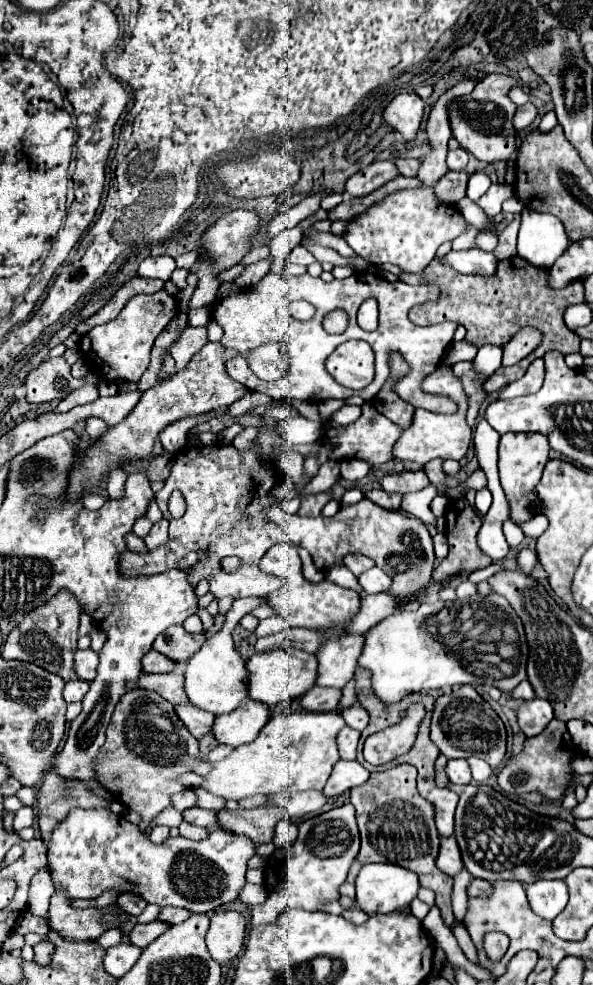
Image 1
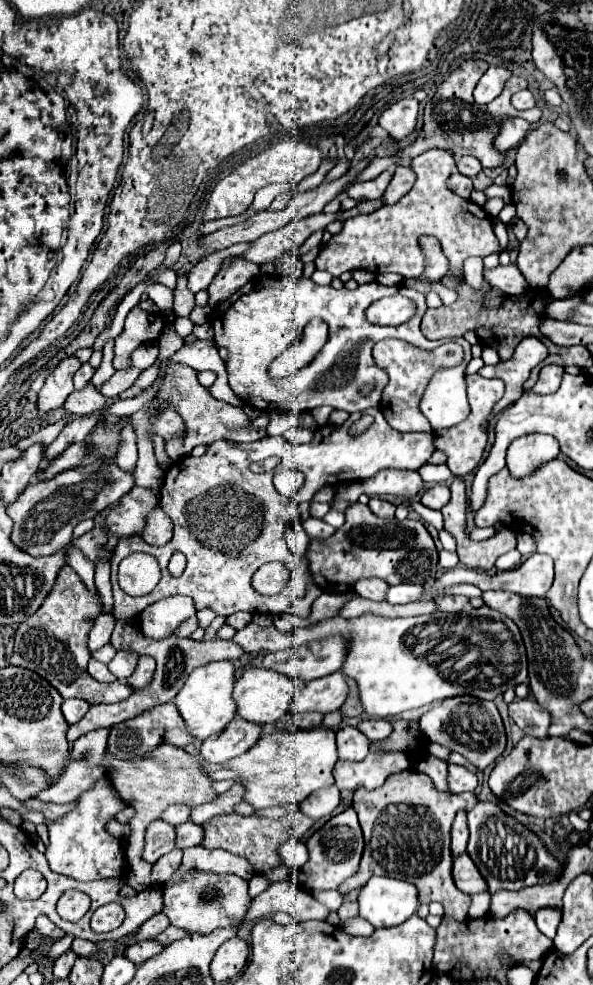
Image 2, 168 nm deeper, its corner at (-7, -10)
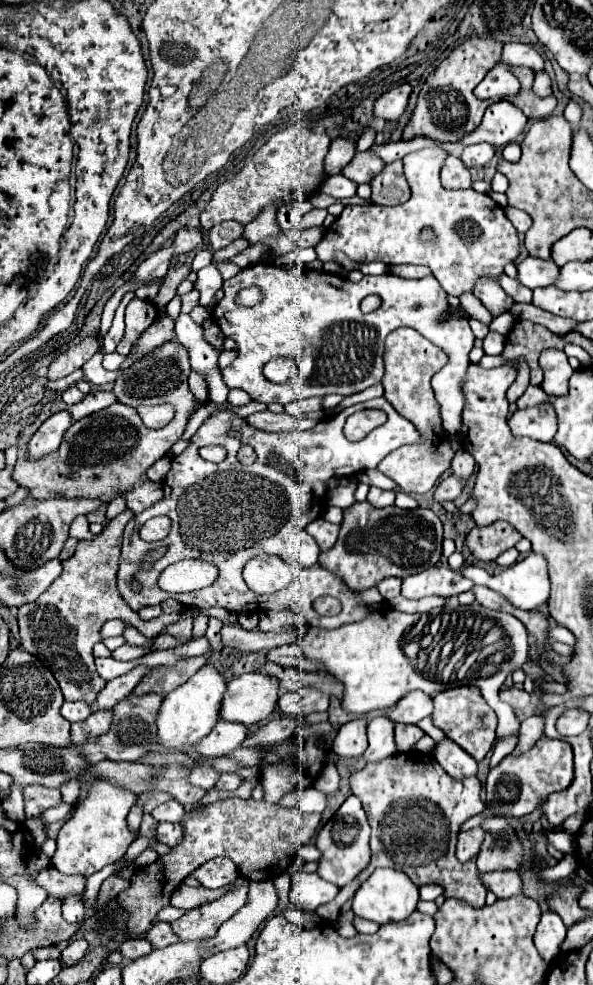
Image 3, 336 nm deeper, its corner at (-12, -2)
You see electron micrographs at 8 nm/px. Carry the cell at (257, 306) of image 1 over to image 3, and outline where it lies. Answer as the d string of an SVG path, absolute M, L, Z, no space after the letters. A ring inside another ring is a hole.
M256 263L242 269L236 277L224 281L224 299L214 307L212 317L220 325L222 333L236 341L238 357L222 369L224 383L232 389L246 391L258 403L282 403L288 405L296 399L324 397L330 393L352 395L360 393L384 377L384 341L386 335L398 327L412 327L436 347L442 347L448 355L448 363L432 377L432 389L442 407L442 425L450 435L456 435L462 427L464 395L460 383L470 365L468 353L474 347L474 335L466 319L458 315L444 317L448 311L448 295L428 275L422 279L404 279L394 273L364 275L362 281L352 283L346 277L294 265L288 269L268 263ZM256 285L262 289L264 299L256 307L236 305L236 293L244 287ZM366 295L380 295L382 305L364 315L360 301ZM276 357L296 359L300 373L286 383L270 383L262 375L262 367Z

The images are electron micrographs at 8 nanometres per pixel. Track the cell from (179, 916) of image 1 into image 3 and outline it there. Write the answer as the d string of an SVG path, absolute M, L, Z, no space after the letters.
M156 921L150 927L150 931L146 933L146 939L152 943L152 947L158 947L158 949L160 947L168 947L168 945L172 945L172 943L178 941L178 937L172 933L170 925L164 923L164 921Z

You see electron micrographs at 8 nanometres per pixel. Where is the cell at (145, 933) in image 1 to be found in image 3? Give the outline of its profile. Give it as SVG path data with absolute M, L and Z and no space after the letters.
M130 937L120 945L120 953L124 959L138 959L142 955L148 955L152 951L152 945L142 937Z

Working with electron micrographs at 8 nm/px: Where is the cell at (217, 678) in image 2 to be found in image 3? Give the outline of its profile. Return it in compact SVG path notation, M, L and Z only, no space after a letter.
M204 665L184 685L164 695L156 717L158 743L164 745L168 751L178 751L182 747L196 745L200 739L204 739L218 723L218 711L220 711L220 701L224 691L226 691L226 681L224 675L218 671L218 667Z

